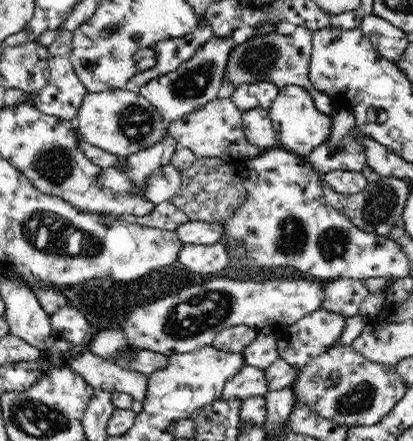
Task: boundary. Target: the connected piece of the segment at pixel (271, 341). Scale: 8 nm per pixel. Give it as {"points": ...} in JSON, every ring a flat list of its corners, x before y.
{"points":[[262,331,258,333,256,339,241,352,242,358,244,358,246,366,266,370,280,358,278,352,276,352,276,347,278,347,276,332]]}

